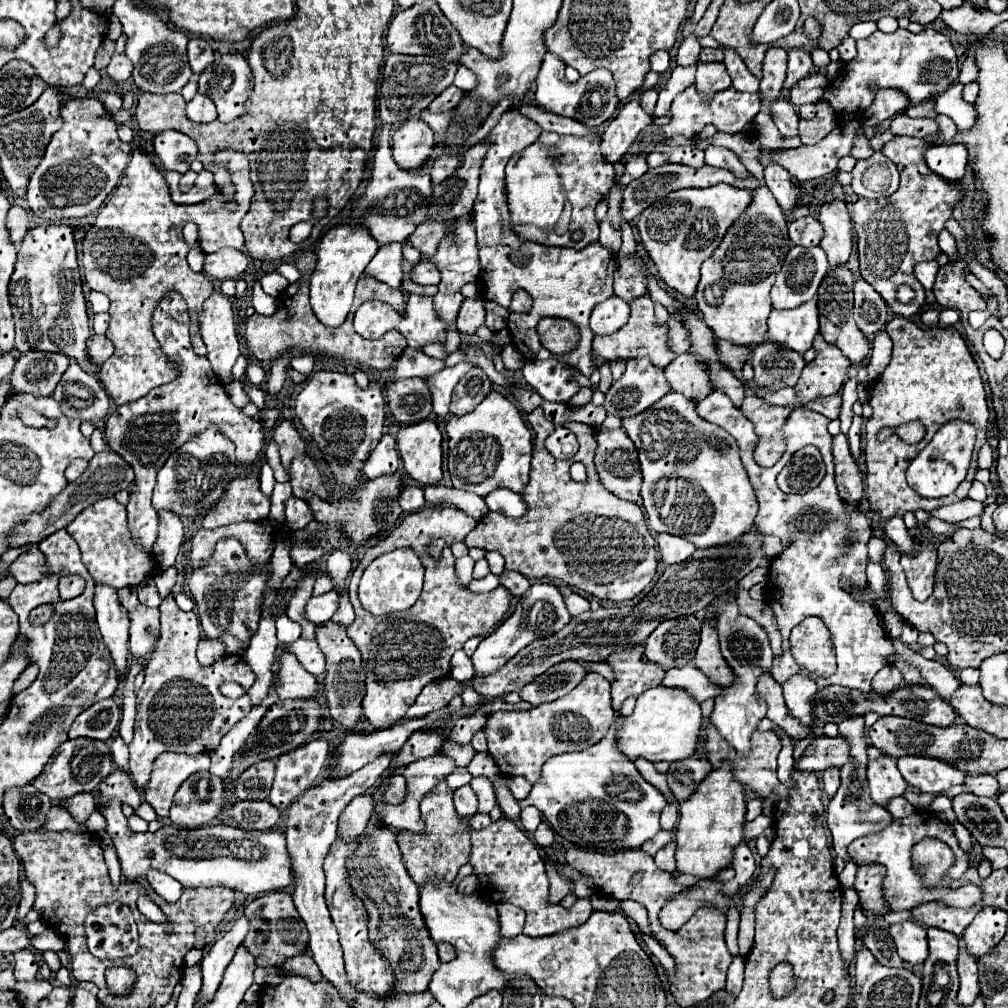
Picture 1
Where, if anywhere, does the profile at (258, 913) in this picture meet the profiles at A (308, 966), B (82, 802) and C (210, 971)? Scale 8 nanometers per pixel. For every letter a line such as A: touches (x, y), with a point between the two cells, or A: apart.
A: touches (292, 956)
B: apart
C: touches (249, 926)

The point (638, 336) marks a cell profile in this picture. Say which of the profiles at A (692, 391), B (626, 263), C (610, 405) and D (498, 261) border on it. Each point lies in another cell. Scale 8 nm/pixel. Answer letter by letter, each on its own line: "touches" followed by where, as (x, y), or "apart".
A: touches (669, 361)
B: touches (637, 297)
C: touches (648, 359)
D: touches (591, 349)

